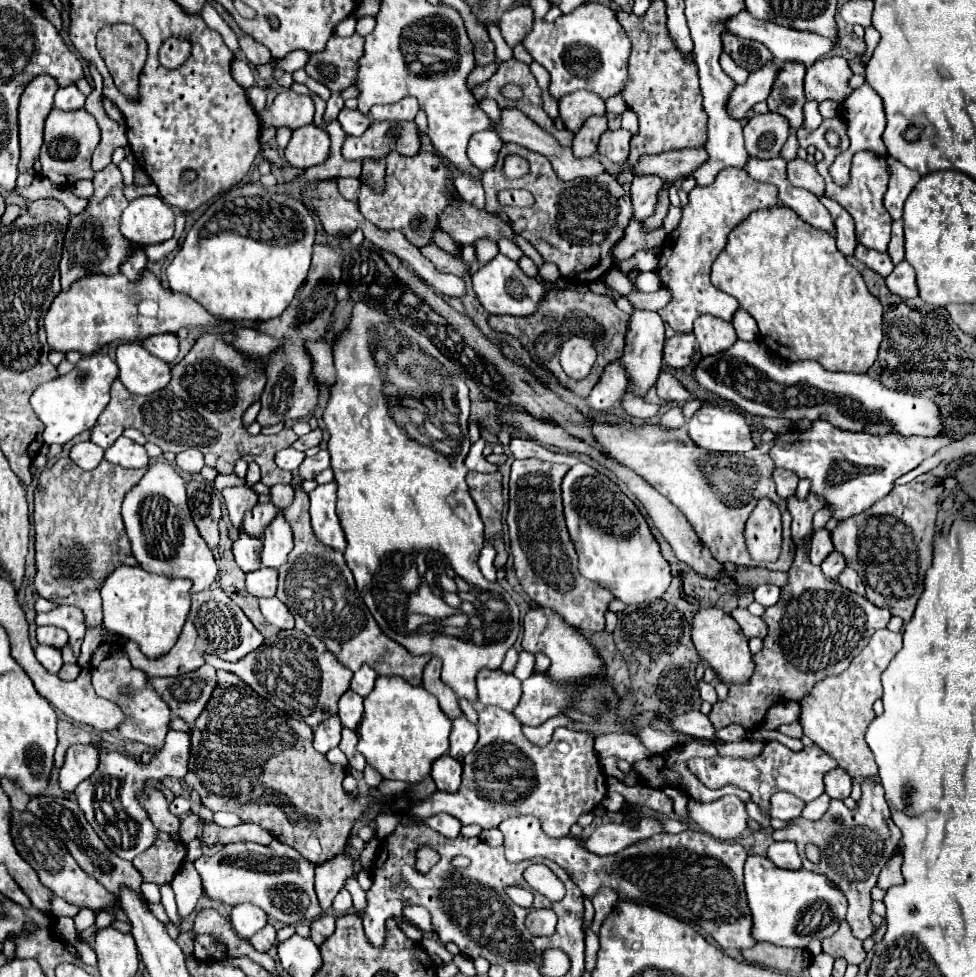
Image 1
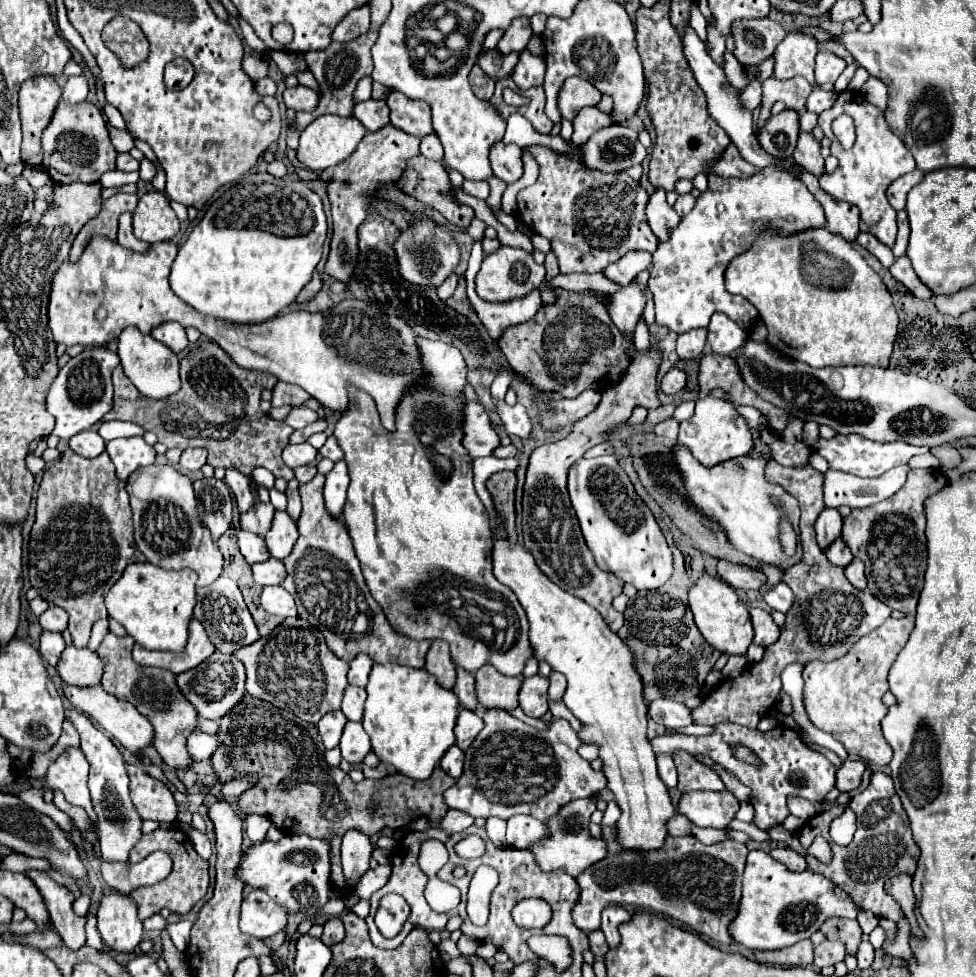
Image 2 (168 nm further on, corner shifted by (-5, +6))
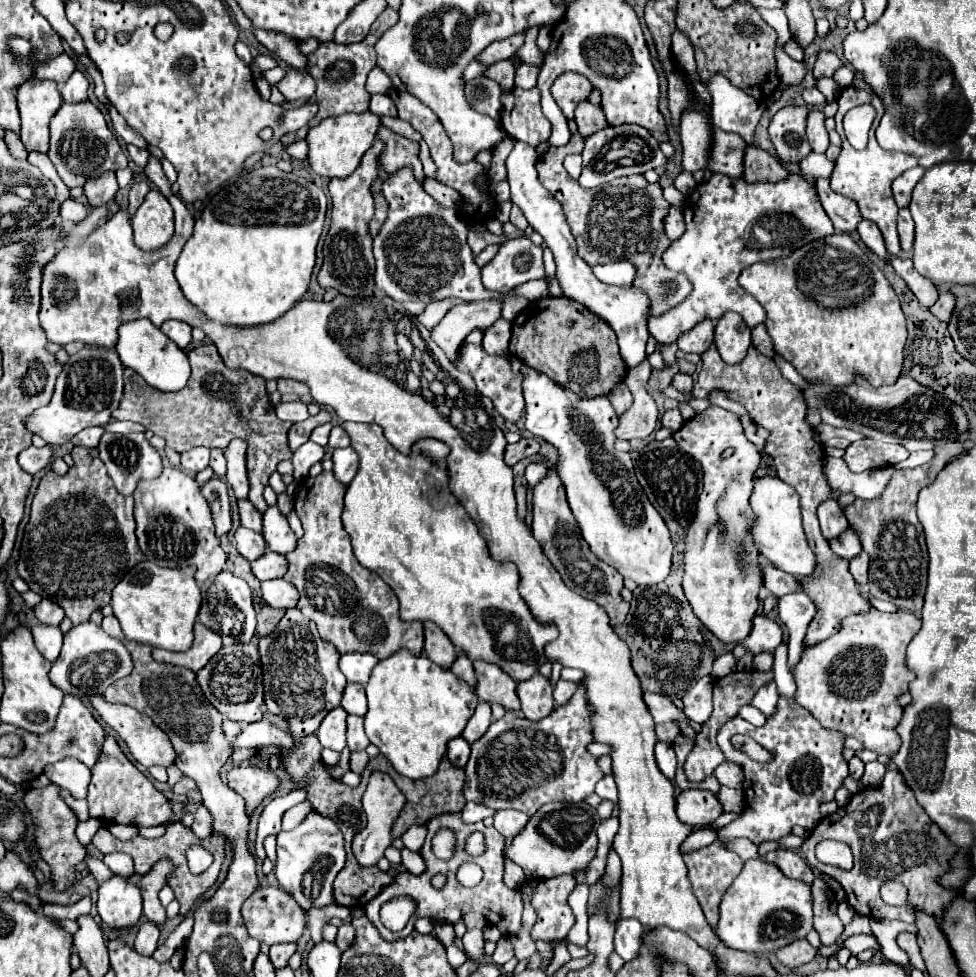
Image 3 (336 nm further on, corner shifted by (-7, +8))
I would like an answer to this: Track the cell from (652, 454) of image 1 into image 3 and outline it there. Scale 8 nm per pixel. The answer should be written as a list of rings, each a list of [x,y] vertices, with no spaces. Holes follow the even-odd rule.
[[[777,476],[755,478],[749,504],[755,514],[755,520],[749,524],[749,534],[753,536],[757,550],[779,570],[789,572],[797,578],[809,576],[815,570],[815,554],[805,540],[802,516],[799,512],[799,494],[795,492],[795,488],[791,488]]]

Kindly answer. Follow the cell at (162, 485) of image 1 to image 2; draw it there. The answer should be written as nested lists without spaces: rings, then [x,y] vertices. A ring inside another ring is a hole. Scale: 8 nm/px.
[[[169,464],[149,466],[149,468],[137,470],[127,480],[127,490],[131,494],[135,542],[137,542],[137,548],[147,556],[147,560],[167,570],[181,570],[181,568],[195,570],[199,574],[197,586],[209,586],[211,582],[215,582],[215,578],[221,574],[221,568],[223,568],[223,556],[219,548],[215,546],[215,542],[211,540],[207,526],[201,522],[197,514],[197,500],[193,494],[191,480]],[[143,472],[153,476],[153,484],[151,484],[153,498],[133,496],[133,484],[137,476],[141,476]]]

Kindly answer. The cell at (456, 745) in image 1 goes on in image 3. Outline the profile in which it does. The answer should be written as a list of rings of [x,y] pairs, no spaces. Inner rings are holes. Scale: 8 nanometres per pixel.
[[[479,700],[477,708],[475,708],[473,716],[469,718],[469,722],[467,722],[467,726],[465,726],[465,730],[463,730],[461,736],[463,736],[469,744],[473,744],[475,740],[479,740],[479,738],[487,732],[489,724],[491,724],[491,708],[489,708],[487,702]]]

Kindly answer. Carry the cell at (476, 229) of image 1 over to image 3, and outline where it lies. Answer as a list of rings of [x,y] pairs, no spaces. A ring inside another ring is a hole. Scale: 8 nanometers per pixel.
[[[379,128],[377,136],[381,140],[385,140],[385,150],[383,150],[383,156],[379,156],[379,164],[385,172],[393,174],[401,168],[411,168],[417,182],[423,184],[425,180],[425,172],[423,172],[423,166],[421,166],[421,160],[417,156],[419,152],[419,144],[413,142],[413,140],[407,140],[403,136],[397,136],[393,134],[391,130],[387,128]]]

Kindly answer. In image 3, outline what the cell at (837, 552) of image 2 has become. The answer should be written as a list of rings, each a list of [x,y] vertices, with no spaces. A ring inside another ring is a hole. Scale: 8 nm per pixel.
[[[847,528],[843,534],[839,534],[837,538],[833,538],[829,544],[831,544],[831,550],[837,556],[845,558],[845,560],[851,560],[851,558],[855,558],[861,552],[859,538],[855,536],[855,532],[851,532],[851,528]]]

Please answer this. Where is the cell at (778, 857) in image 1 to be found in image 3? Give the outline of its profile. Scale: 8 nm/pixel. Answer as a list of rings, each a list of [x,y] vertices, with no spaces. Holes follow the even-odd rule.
[[[777,848],[773,852],[769,852],[765,856],[767,862],[773,862],[775,866],[779,866],[789,878],[795,880],[805,880],[805,882],[813,882],[813,870],[811,866],[807,866],[807,862],[793,850],[785,850],[785,848]]]

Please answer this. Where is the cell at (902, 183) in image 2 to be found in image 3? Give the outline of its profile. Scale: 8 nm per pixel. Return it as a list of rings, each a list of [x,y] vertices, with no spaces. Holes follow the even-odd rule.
[[[911,168],[907,172],[903,172],[901,176],[897,176],[893,180],[893,196],[895,196],[895,202],[899,208],[907,208],[909,202],[911,202],[911,192],[913,192],[913,186],[915,182],[919,182],[919,178],[925,174],[923,168]]]

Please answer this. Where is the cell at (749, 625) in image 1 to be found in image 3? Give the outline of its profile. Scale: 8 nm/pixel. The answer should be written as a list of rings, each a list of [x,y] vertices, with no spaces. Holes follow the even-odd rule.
[[[757,614],[753,618],[753,630],[751,636],[747,636],[747,640],[743,640],[743,646],[751,652],[751,654],[759,654],[759,652],[773,652],[783,640],[783,630],[781,626],[771,620],[765,614]]]

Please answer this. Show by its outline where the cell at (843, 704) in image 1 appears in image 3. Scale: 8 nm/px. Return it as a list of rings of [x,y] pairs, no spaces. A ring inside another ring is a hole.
[[[871,610],[867,616],[851,616],[843,620],[843,628],[835,636],[819,642],[813,648],[805,648],[801,662],[795,666],[795,702],[809,710],[823,728],[853,736],[867,750],[893,758],[899,752],[895,724],[903,712],[903,708],[897,704],[897,696],[907,692],[907,684],[913,680],[913,672],[905,666],[905,648],[919,628],[921,620],[915,614],[903,610],[895,614]]]

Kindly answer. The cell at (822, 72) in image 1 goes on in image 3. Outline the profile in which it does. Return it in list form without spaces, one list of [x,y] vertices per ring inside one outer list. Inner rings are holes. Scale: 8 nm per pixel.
[[[819,52],[817,54],[817,60],[815,60],[815,66],[813,66],[813,76],[815,78],[823,78],[823,76],[833,76],[835,70],[839,70],[843,66],[841,58],[835,54],[835,52]]]

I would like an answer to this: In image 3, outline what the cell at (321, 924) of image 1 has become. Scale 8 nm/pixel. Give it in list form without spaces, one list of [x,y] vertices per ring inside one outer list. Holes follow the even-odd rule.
[[[343,922],[343,924],[339,926],[339,932],[337,932],[337,938],[335,938],[335,944],[337,944],[339,950],[347,950],[349,944],[353,942],[353,938],[355,938],[355,930],[353,930],[353,926],[351,926],[349,922]]]

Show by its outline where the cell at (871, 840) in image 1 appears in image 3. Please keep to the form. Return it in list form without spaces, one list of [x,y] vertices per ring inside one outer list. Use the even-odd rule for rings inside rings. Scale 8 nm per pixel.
[[[887,770],[883,782],[877,788],[865,788],[851,796],[849,804],[841,808],[835,818],[823,818],[811,832],[811,836],[801,844],[801,852],[805,854],[807,862],[827,872],[829,876],[835,876],[835,880],[845,890],[845,900],[849,906],[863,916],[869,918],[885,918],[885,920],[901,920],[907,924],[913,924],[913,908],[895,908],[881,900],[879,886],[887,880],[899,880],[909,890],[909,904],[915,904],[923,908],[931,916],[939,916],[941,908],[951,900],[953,892],[935,892],[937,878],[947,872],[949,860],[955,854],[955,846],[949,844],[949,840],[943,836],[943,832],[929,820],[929,816],[919,808],[915,796],[911,796],[911,790],[907,784],[903,784],[903,776],[899,776],[897,770]],[[831,838],[849,844],[855,856],[855,864],[849,872],[839,870],[835,866],[825,866],[815,856],[817,842]]]

